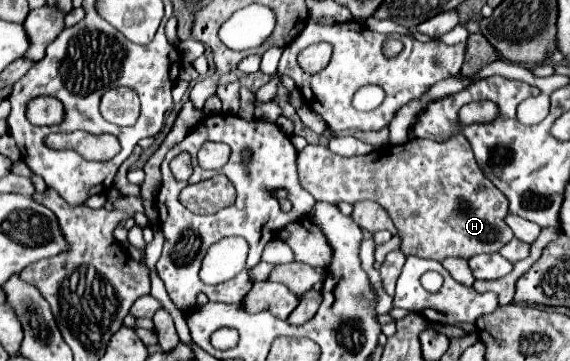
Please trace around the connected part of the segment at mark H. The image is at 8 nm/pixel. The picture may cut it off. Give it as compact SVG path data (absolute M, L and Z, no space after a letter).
M460 133L441 143L431 139L409 139L403 145L389 145L361 157L341 157L323 145L307 145L297 155L297 165L299 183L315 197L315 201L327 201L331 205L339 205L341 201L351 205L365 199L377 201L391 215L399 237L403 239L401 251L405 255L419 255L435 261L443 261L445 257L453 255L471 259L479 253L495 253L503 245L505 247L499 253L511 263L517 263L529 255L531 245L519 241L505 223L509 213L507 199L503 193L499 193L499 189L495 189L495 185L491 185L491 181L487 181L487 177L483 177L483 171L475 163L469 141Z

